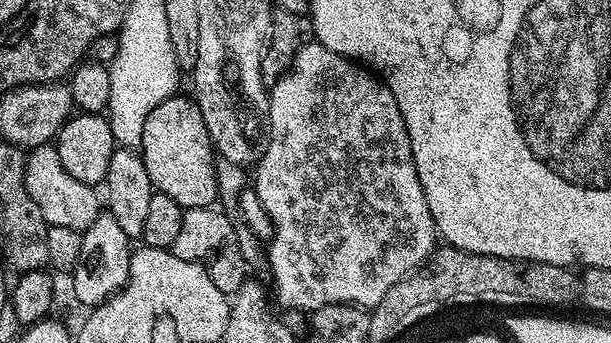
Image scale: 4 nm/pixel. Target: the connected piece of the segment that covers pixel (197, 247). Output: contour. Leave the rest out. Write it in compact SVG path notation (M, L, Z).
M219 207L185 209L181 219L181 231L178 232L177 239L173 239L170 251L177 255L177 259L204 262L213 283L217 283L223 293L233 295L248 280L249 266L244 263L241 247L237 243L236 222L231 222L222 211L224 212Z

